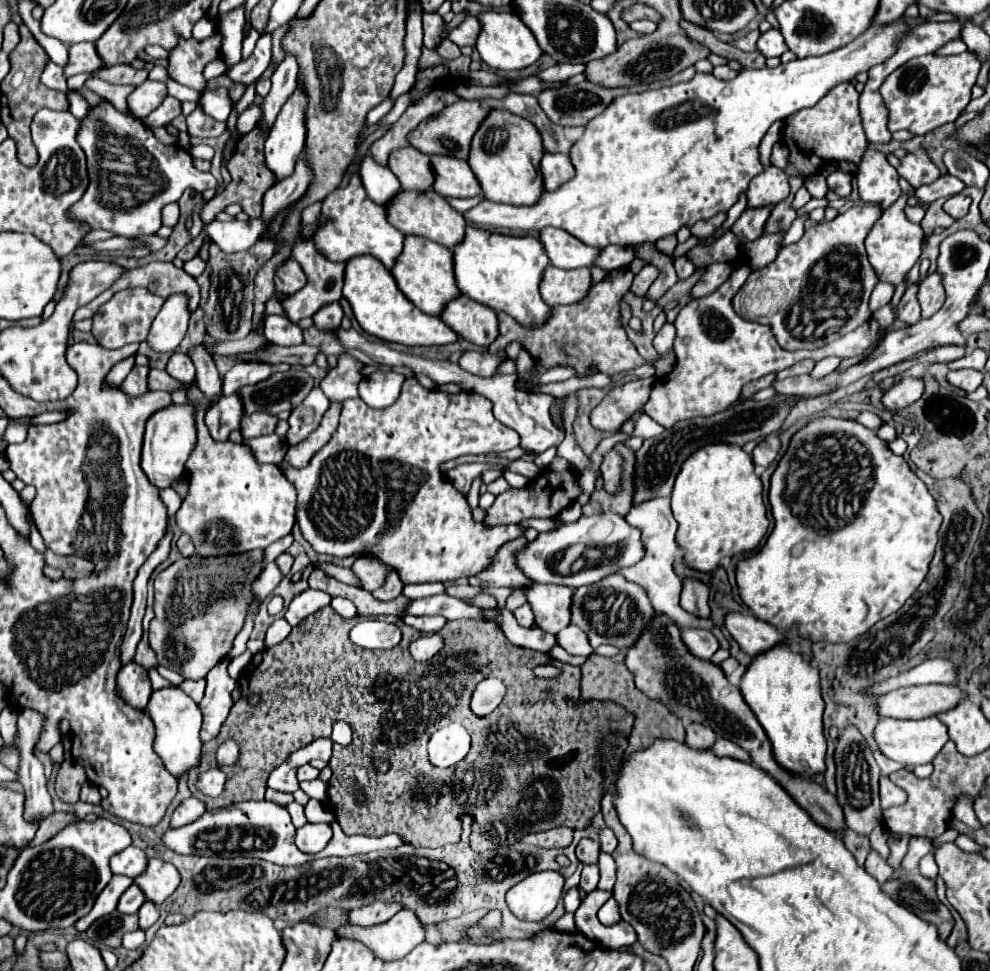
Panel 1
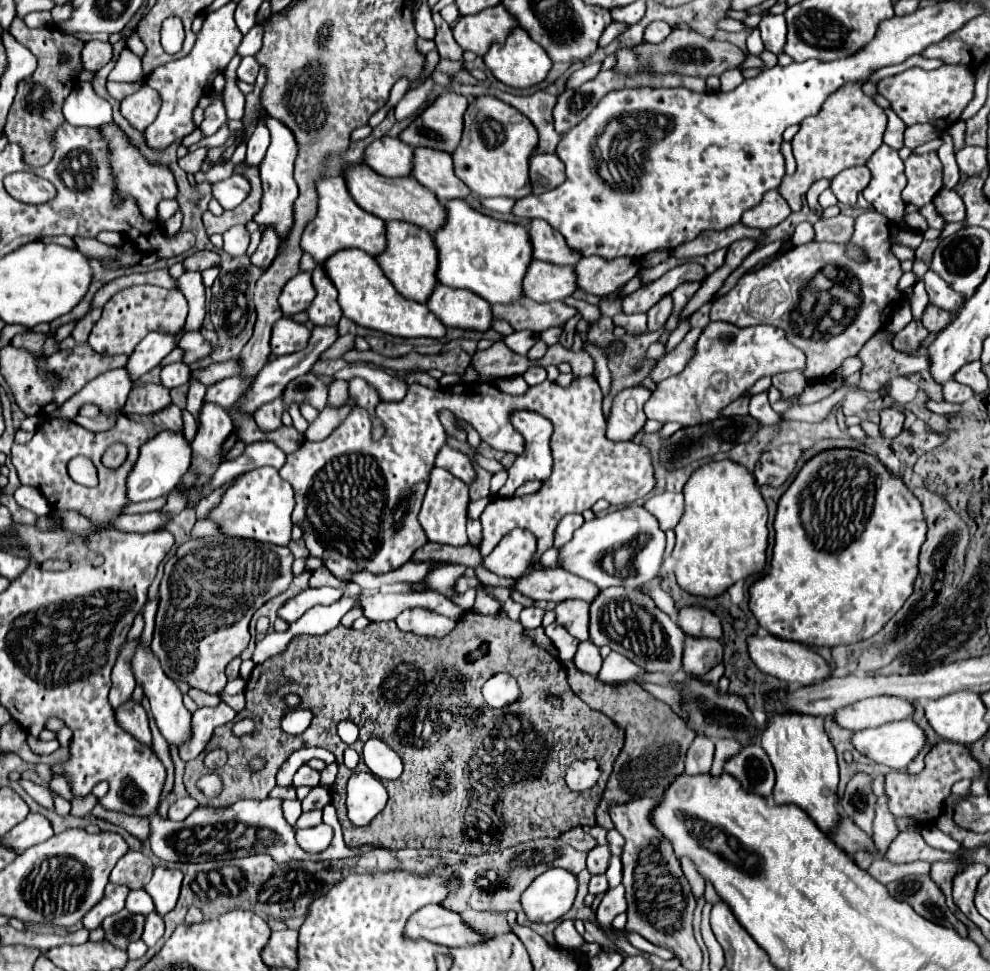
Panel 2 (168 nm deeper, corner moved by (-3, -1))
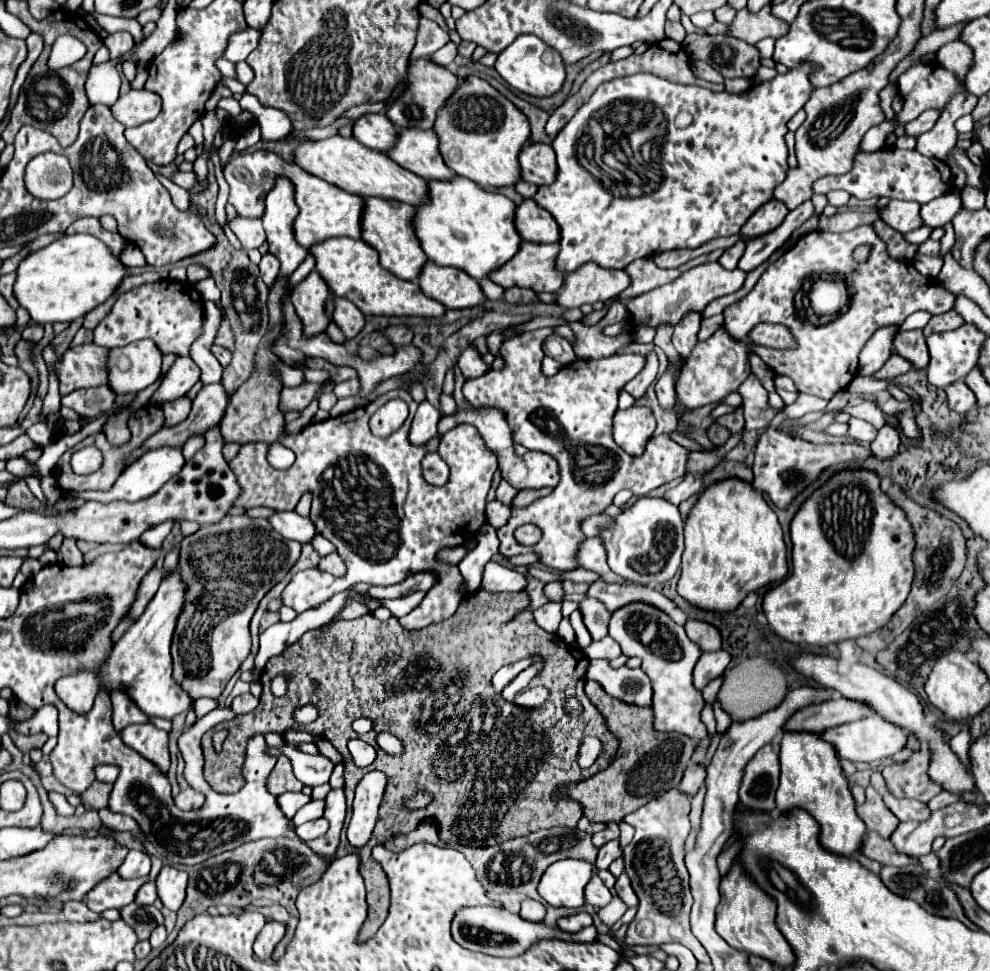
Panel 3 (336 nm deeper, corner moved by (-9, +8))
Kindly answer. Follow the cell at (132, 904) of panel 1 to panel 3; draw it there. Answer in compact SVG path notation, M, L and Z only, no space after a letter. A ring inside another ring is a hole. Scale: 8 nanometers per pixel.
M147 881L147 883L137 891L135 903L139 903L139 905L153 905L155 899L157 899L157 887L155 887L153 881Z

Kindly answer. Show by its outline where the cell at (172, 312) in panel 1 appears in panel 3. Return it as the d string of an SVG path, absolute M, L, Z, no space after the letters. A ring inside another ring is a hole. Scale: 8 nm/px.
M141 339L135 343L129 343L125 347L113 349L109 353L109 385L117 395L127 395L127 393L139 393L141 389L149 387L159 375L161 375L161 351L153 341Z

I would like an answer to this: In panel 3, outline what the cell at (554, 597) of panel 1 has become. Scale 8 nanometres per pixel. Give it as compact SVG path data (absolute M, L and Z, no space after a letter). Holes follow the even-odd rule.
M583 599L579 603L585 627L589 629L589 633L593 635L595 641L599 641L601 637L607 635L607 621L609 621L609 611L605 609L605 605L597 599Z

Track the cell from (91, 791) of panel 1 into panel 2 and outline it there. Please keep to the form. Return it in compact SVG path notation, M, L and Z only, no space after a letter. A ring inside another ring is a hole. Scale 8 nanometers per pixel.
M97 804L91 814L97 816L97 818L101 818L101 820L105 820L105 822L111 822L111 824L115 824L115 826L127 830L131 836L139 838L141 842L147 840L147 834L149 834L149 822L147 822L147 818L127 816L127 814L123 814L123 812L109 812L109 810L105 810L101 804Z

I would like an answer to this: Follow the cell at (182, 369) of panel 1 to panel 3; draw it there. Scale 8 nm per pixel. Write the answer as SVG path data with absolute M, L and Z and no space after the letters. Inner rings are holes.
M177 357L171 369L165 373L163 383L151 397L151 403L165 403L183 397L197 381L199 381L199 367L191 361L191 357Z

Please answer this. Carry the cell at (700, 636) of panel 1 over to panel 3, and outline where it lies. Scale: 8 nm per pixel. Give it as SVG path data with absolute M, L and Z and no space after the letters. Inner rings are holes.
M719 649L717 653L701 653L701 657L693 669L693 685L697 689L703 689L713 677L717 677L725 671L729 661L731 661L731 655L725 649Z

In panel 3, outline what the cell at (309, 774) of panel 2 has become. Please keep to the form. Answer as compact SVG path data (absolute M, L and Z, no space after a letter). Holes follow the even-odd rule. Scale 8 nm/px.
M285 747L283 753L291 759L293 773L303 785L317 787L317 785L323 785L323 783L329 781L331 771L333 771L333 763L327 757L323 757L323 755L307 755L307 753L289 749L289 747Z

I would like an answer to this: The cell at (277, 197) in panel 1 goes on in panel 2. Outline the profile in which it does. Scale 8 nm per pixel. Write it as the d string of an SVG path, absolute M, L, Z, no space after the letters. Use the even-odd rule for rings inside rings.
M263 230L263 238L261 238L261 244L257 248L257 252L251 256L251 262L265 270L271 266L271 262L275 260L277 256L277 250L279 250L279 242L275 242L275 234L271 234L269 230Z

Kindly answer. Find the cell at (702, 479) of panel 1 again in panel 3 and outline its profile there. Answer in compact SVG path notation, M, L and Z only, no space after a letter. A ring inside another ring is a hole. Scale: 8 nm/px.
M727 477L705 487L685 521L679 595L701 609L733 611L749 591L781 581L785 575L783 531L763 495L739 477Z

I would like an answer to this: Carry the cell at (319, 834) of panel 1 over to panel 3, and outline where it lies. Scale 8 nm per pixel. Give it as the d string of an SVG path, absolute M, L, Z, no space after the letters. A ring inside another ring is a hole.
M325 817L321 819L315 819L311 823L305 823L305 825L299 825L295 831L297 835L303 839L303 841L309 841L309 839L317 839L321 835L325 835L329 829L329 821Z

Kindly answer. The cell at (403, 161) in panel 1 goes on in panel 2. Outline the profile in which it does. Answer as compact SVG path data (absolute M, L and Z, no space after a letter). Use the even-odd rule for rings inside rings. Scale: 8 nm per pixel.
M381 136L365 148L363 162L367 166L371 166L377 174L387 176L387 178L409 176L409 172L411 172L411 146L407 146L399 138Z

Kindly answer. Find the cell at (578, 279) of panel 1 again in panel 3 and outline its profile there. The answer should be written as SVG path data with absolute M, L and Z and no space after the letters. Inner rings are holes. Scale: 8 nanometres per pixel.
M523 241L519 253L509 263L505 263L505 267L491 273L491 281L503 289L525 287L537 293L557 293L565 283L565 273L561 273L561 269L555 265L557 253L557 243L541 245Z

